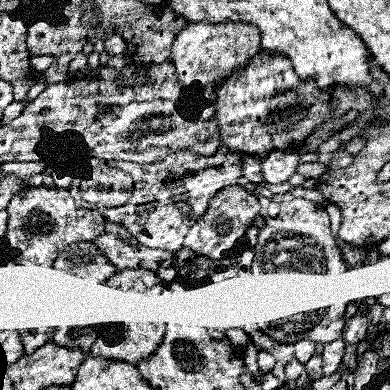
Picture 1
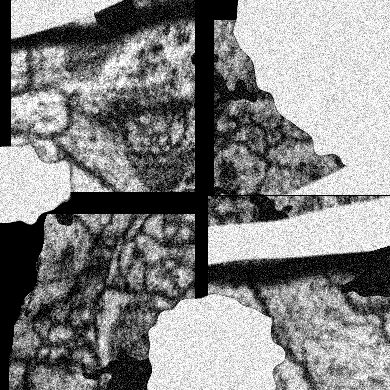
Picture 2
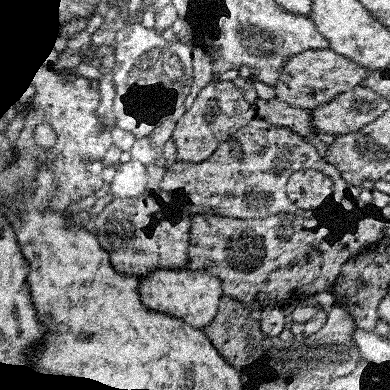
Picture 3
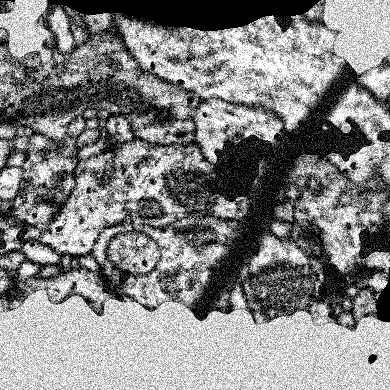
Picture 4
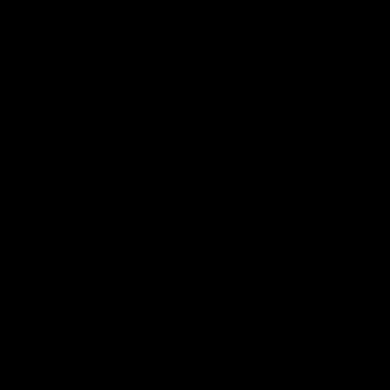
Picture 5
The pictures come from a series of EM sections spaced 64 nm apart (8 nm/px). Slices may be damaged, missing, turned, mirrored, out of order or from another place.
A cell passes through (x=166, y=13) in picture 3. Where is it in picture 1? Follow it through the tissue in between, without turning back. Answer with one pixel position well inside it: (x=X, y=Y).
(x=305, y=350)

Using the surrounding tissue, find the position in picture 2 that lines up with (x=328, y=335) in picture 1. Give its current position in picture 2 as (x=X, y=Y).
(x=114, y=298)

